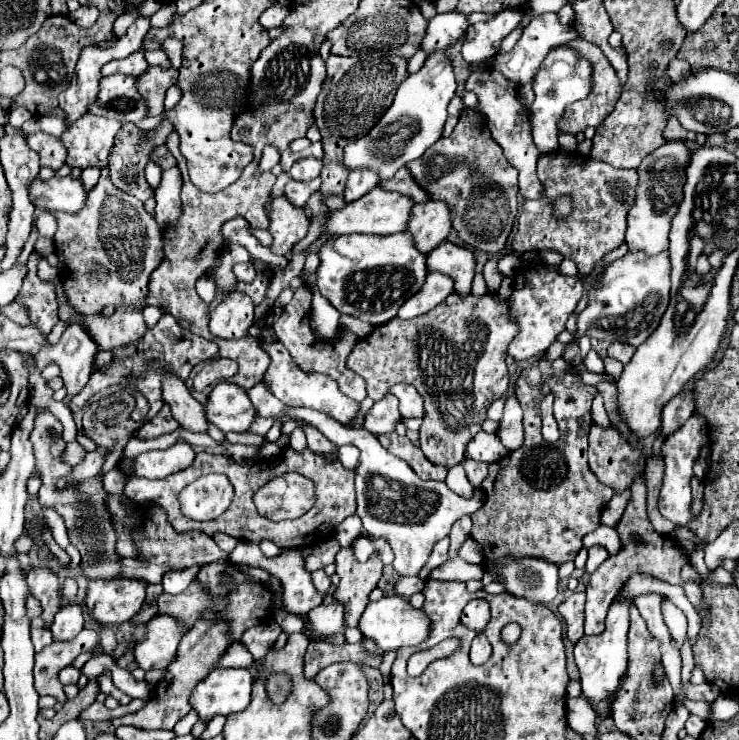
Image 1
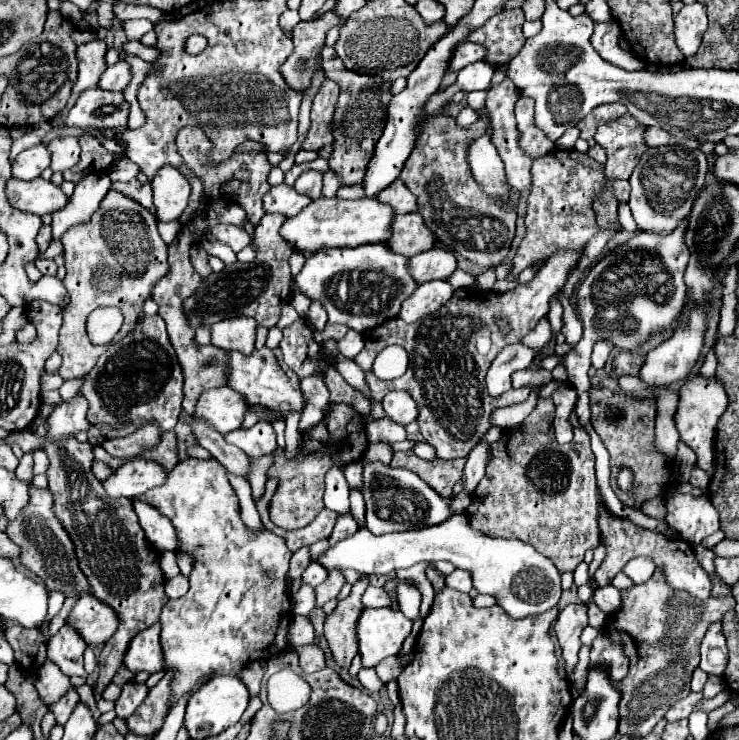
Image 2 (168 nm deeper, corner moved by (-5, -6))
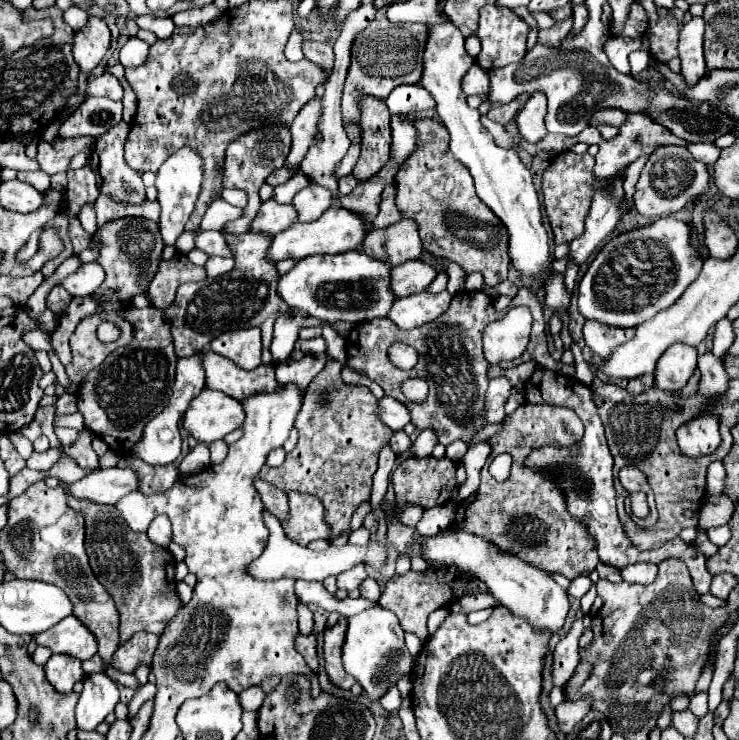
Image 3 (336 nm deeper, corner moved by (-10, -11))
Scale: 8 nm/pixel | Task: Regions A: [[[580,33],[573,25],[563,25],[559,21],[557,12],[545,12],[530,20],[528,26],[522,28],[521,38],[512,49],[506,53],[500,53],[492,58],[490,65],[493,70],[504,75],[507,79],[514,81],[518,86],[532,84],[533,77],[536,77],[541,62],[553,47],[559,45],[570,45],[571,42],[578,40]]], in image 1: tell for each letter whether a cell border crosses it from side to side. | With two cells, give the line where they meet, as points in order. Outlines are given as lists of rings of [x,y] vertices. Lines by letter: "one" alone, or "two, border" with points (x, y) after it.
A: one

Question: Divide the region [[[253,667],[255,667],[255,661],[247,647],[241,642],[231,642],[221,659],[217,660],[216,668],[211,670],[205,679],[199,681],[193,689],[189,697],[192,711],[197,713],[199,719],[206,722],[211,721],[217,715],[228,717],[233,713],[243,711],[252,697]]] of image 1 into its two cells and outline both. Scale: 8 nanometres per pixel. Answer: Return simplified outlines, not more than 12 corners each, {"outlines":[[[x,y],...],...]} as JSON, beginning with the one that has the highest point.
{"outlines":[[[231,642],[216,668],[253,669],[253,655]],[[214,668],[189,697],[199,719],[240,713],[253,669]]]}

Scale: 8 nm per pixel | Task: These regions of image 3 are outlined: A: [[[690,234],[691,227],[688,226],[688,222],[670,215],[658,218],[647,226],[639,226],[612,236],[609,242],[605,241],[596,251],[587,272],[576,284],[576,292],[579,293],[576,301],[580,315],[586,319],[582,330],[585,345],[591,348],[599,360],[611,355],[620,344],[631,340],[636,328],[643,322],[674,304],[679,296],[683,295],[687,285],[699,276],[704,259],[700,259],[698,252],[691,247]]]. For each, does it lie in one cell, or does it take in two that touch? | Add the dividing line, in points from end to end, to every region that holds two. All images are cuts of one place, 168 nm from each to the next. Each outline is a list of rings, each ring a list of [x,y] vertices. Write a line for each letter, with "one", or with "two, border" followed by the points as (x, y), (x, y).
A: two, border (586, 319), (596, 319), (602, 323), (613, 324), (618, 327), (633, 327), (635, 329)

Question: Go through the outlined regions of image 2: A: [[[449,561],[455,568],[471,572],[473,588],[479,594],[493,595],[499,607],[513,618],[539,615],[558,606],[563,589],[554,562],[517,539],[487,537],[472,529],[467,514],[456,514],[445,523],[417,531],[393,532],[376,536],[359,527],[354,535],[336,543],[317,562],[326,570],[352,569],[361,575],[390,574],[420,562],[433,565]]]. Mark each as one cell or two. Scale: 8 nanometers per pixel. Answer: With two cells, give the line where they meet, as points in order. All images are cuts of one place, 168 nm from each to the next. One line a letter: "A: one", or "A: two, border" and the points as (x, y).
A: one

